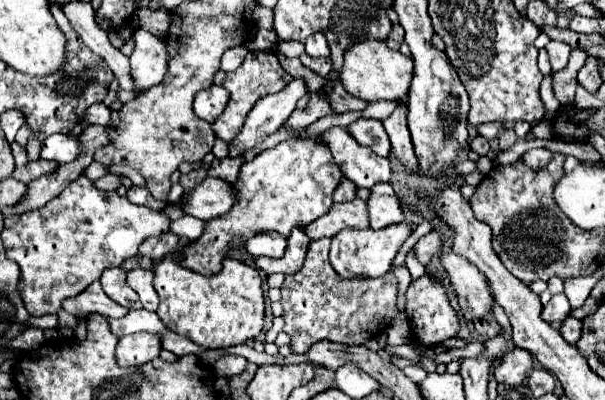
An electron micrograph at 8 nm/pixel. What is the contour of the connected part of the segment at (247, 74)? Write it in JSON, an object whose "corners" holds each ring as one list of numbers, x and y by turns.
{"corners":[[251,51,243,65,231,73,227,73,227,79,223,81,223,85,231,91,231,101,227,105,227,109,223,111,221,117,217,117,217,121,213,123,213,131,219,139,223,139,225,143,231,143,231,139,235,139,237,131,241,131,241,123,245,123,245,115,251,111,251,107,265,95,269,93,277,93,281,91,293,77,289,73,283,71,281,63,277,63,277,57,271,51]]}

